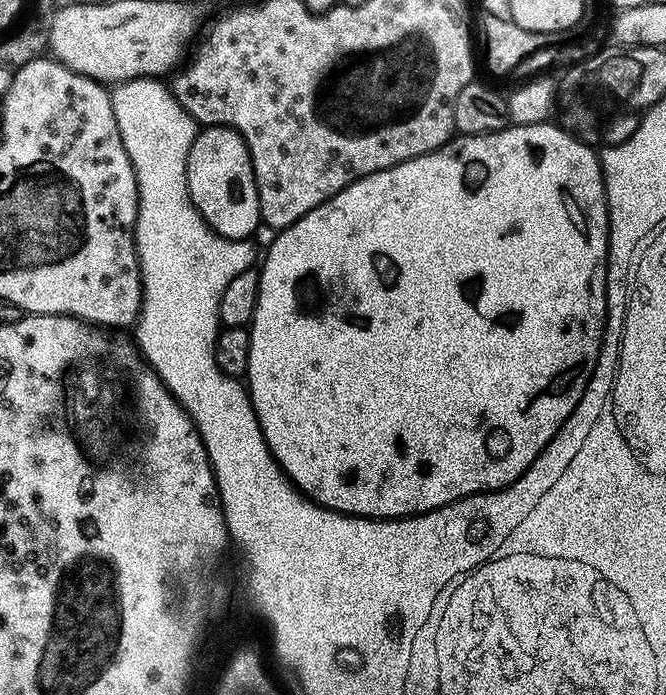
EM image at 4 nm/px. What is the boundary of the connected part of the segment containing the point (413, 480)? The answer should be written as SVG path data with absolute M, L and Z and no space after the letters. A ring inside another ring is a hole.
M552 122L530 126L517 124L501 128L497 132L457 135L433 152L412 157L386 169L379 169L354 181L314 210L310 210L310 214L298 218L298 222L294 222L289 228L279 229L275 236L276 241L269 246L265 256L263 253L262 263L258 268L260 289L248 334L250 362L246 387L254 406L254 414L258 418L260 429L273 458L280 463L288 479L304 495L311 496L323 508L333 508L335 512L344 512L347 516L369 516L372 520L399 520L402 516L421 516L424 512L441 508L455 500L473 496L475 492L496 492L499 488L510 486L530 467L534 458L538 458L540 451L556 437L566 418L570 418L570 414L578 406L590 382L592 372L596 368L600 348L604 344L604 326L610 320L608 313L608 199L604 193L604 169L600 167L599 155L563 127L555 128Z

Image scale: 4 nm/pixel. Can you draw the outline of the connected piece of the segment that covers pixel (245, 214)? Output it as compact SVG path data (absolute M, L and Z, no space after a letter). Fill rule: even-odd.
M214 124L197 131L188 155L188 193L202 218L219 236L247 240L256 227L261 227L260 203L250 150L232 128Z

